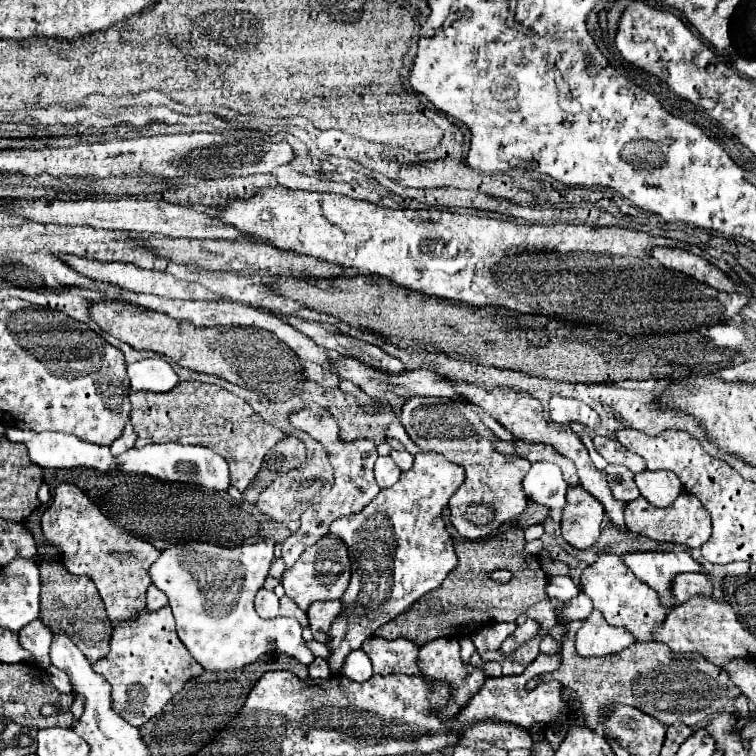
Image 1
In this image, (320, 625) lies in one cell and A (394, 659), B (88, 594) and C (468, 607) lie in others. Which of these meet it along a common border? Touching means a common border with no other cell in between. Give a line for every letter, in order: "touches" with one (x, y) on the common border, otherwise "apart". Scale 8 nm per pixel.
A: apart
B: apart
C: apart

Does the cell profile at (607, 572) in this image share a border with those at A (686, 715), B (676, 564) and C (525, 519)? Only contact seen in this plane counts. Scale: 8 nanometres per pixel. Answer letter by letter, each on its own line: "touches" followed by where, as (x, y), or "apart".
A: touches (643, 641)
B: touches (639, 578)
C: apart

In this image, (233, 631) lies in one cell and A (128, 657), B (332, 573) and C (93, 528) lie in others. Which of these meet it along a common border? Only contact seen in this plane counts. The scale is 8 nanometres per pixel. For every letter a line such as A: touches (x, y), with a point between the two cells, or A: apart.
A: touches (181, 640)
B: touches (294, 618)
C: touches (149, 566)

